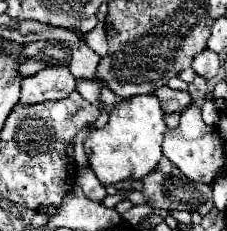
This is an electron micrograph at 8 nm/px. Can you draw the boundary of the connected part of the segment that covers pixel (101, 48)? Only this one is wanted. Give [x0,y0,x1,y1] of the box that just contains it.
[83,22,108,58]

